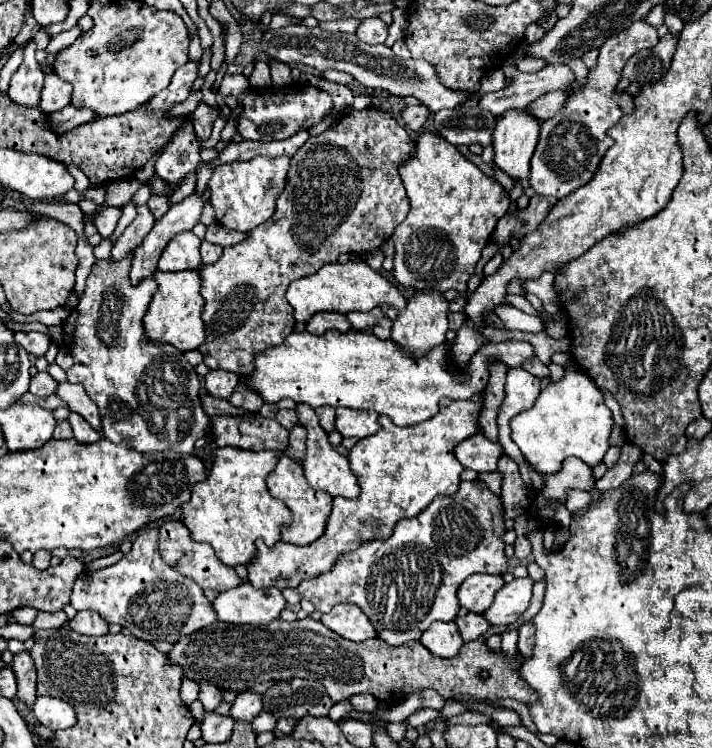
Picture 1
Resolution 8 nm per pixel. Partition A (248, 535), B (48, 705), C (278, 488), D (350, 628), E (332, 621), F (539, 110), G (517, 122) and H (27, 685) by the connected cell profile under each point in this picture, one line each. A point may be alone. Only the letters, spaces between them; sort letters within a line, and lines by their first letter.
A
B
C
D E
F
G
H

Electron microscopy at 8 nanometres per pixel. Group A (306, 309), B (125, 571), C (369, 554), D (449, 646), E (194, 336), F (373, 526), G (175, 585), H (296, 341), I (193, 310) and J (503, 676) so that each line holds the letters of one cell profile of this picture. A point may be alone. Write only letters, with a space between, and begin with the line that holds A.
A
B G
C
D
E I
F
H
J

